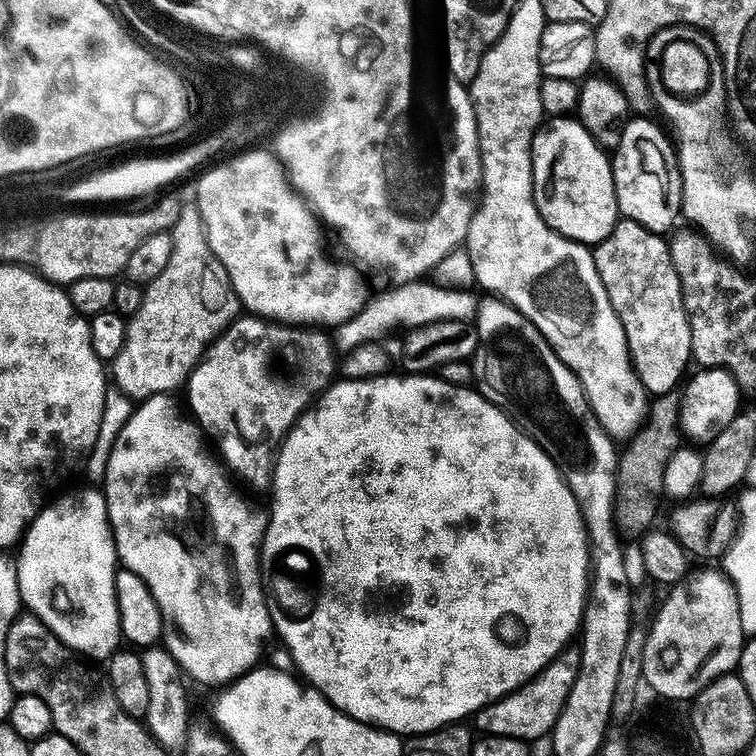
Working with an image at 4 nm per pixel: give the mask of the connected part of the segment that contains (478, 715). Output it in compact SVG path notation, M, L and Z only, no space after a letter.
M569 646L560 655L555 656L533 680L528 680L520 688L508 692L493 704L479 708L474 713L475 731L486 736L502 738L518 738L525 742L533 742L539 736L547 737L552 727L558 722L558 714L562 714L562 706L566 706L566 698L570 698L570 689L574 687L574 678L578 678L580 665L580 649Z

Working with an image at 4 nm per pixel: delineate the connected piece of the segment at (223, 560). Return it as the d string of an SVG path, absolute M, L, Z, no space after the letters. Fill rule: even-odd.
M168 394L150 396L147 400L135 405L126 426L118 434L114 446L110 450L110 458L106 466L106 474L102 481L104 500L108 504L108 523L112 529L112 542L116 545L116 555L119 563L127 571L138 574L142 582L154 594L154 602L158 602L158 610L164 619L163 647L167 648L185 677L193 676L200 684L216 684L224 686L238 679L246 672L252 671L261 663L260 655L264 652L264 643L268 640L268 631L273 631L272 615L268 613L268 603L264 600L264 586L260 583L260 545L264 543L264 531L268 529L268 516L255 512L242 497L236 493L234 485L228 481L229 473L222 467L221 461L204 449L205 441L195 423L172 401Z

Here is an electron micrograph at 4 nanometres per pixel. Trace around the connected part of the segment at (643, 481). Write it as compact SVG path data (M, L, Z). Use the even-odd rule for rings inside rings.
M673 390L664 392L649 403L648 415L640 429L627 441L618 456L616 466L616 517L617 529L625 537L643 537L653 527L656 511L660 508L660 496L665 495L664 479L666 462L682 444L680 426L681 393Z

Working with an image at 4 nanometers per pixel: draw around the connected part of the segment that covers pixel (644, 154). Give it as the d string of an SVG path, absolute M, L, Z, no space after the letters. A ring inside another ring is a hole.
M629 119L620 130L620 141L614 149L611 161L614 190L616 191L616 206L619 215L623 219L633 220L642 226L646 226L646 230L651 232L668 234L673 231L672 223L676 219L678 221L681 219L684 203L682 202L680 162L676 158L676 149L669 133L665 129L664 132L652 120Z

